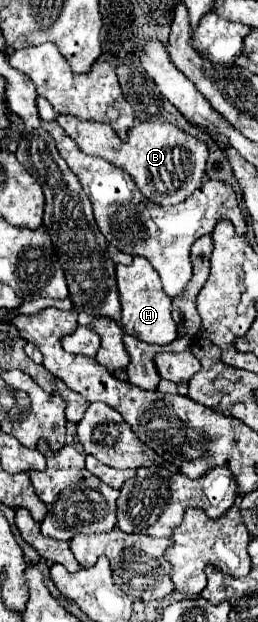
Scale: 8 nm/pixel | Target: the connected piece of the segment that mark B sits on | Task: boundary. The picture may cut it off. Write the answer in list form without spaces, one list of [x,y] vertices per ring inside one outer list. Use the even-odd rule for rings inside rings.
[[[59,115],[57,123],[67,131],[69,137],[73,137],[83,153],[107,159],[115,167],[127,171],[133,177],[137,189],[157,205],[177,205],[185,201],[201,185],[201,179],[205,175],[205,163],[209,155],[207,145],[181,129],[171,127],[169,123],[139,123],[127,131],[125,141],[119,139],[119,135],[107,123],[79,121],[71,115]]]

